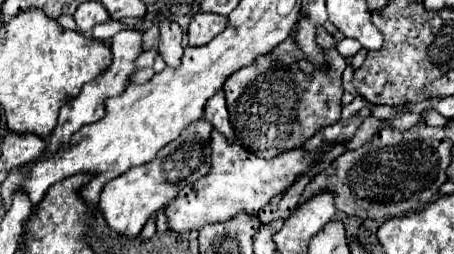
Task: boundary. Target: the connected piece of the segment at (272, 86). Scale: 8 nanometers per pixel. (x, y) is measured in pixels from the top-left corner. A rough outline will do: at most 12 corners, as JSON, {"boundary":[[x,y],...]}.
{"boundary":[[293,36],[223,86],[235,136],[261,158],[341,118],[347,62],[307,76]]}

